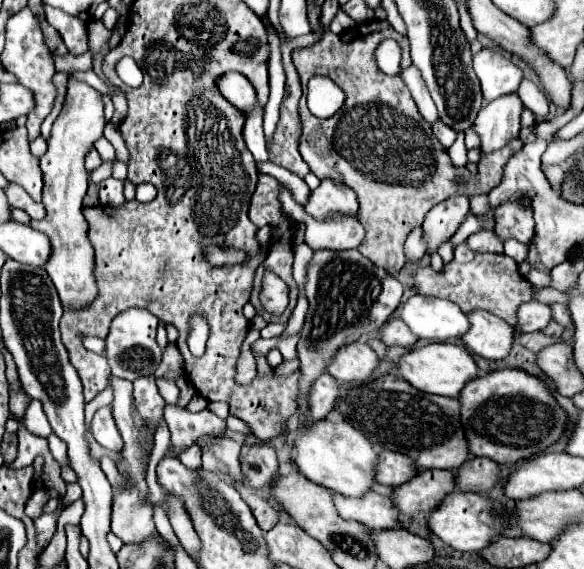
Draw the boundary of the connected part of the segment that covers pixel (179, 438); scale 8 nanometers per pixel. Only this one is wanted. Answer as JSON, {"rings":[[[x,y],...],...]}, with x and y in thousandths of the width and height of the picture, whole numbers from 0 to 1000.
{"rings":[[[284,712],[281,736],[288,743],[288,754],[295,761],[295,803],[305,807],[312,793],[318,793],[342,764],[353,761],[380,761],[387,754],[387,743],[370,733],[363,722],[349,719],[346,726],[325,726],[312,715]]]}

